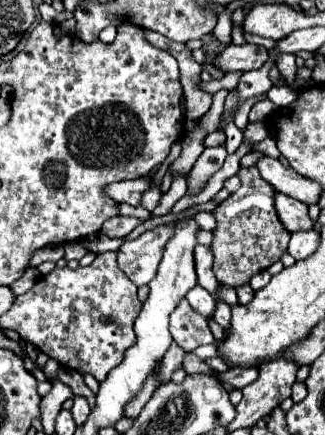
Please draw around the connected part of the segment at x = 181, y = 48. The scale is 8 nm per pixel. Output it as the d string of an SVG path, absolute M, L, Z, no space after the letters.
M141 29L145 39L167 53L171 53L179 61L181 69L181 85L183 85L183 107L187 119L199 119L203 117L211 107L211 93L201 89L201 65L191 57L191 51L183 43L175 43L167 39L165 35L149 29Z

